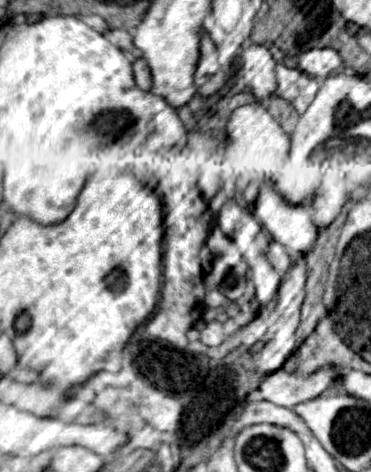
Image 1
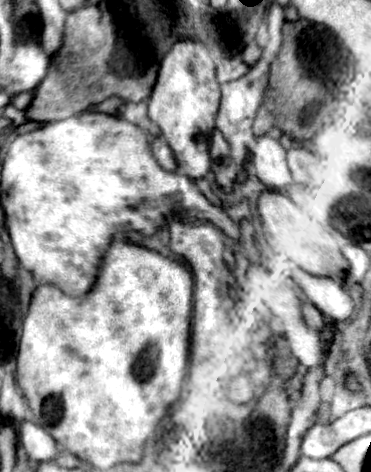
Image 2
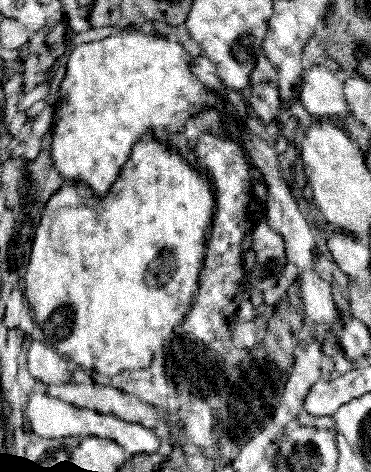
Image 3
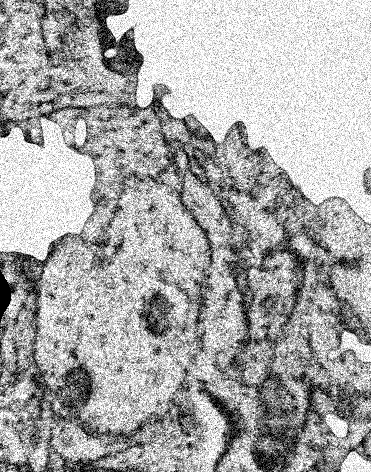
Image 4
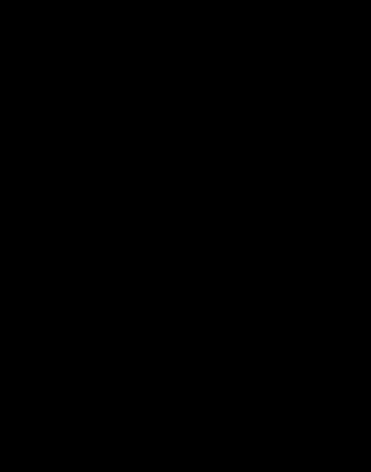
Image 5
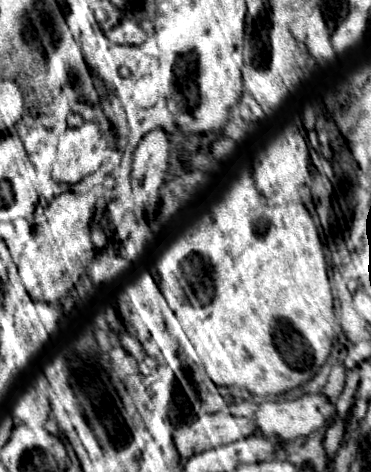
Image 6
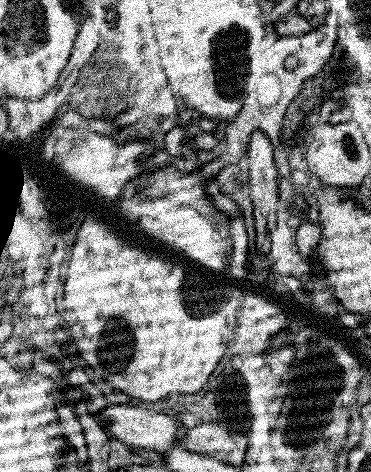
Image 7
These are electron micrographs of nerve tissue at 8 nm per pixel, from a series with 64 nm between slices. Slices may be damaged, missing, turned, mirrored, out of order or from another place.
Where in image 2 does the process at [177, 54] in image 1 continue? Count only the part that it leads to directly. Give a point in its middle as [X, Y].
[189, 91]

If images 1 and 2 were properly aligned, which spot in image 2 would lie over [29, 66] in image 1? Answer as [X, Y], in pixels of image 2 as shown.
[35, 166]

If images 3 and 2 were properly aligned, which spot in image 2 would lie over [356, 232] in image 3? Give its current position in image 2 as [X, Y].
[339, 287]

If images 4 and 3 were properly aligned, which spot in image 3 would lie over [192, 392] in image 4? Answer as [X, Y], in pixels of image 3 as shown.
[180, 350]

